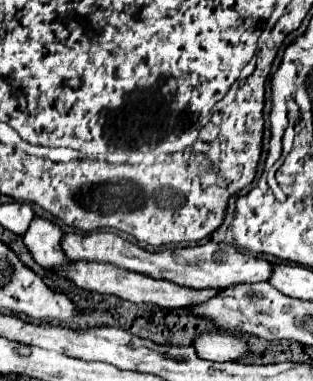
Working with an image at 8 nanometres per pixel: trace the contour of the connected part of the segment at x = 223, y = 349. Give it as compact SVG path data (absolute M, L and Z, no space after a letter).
M203 332L193 340L193 348L197 356L211 362L237 362L247 356L249 344L239 334L223 334L223 332Z

